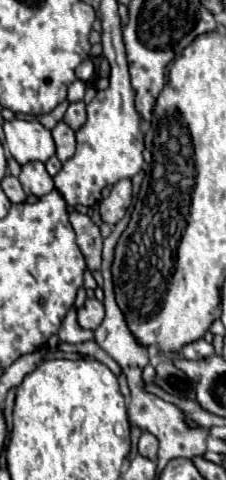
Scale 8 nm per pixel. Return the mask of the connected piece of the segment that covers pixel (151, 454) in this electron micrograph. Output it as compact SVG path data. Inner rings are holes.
M143 432L141 440L139 440L139 454L155 460L157 458L157 448L159 448L159 440L151 432Z

